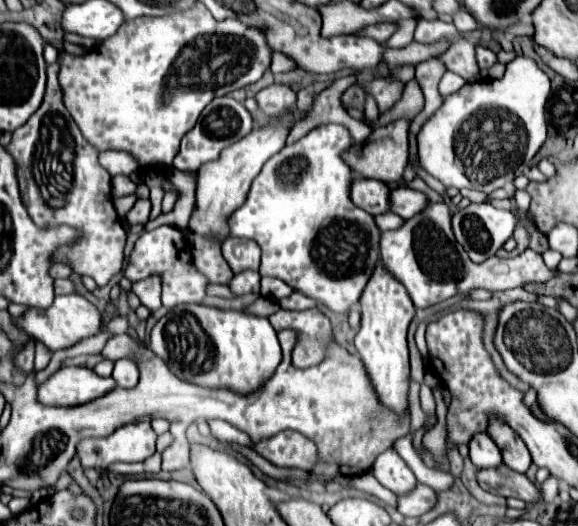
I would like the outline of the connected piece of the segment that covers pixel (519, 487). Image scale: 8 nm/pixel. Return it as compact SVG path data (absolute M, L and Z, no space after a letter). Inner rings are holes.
M506 465L500 469L482 469L478 471L478 483L482 489L502 495L502 497L518 497L526 503L540 503L542 493L536 483L532 483L526 475L520 475L516 471L510 471Z

